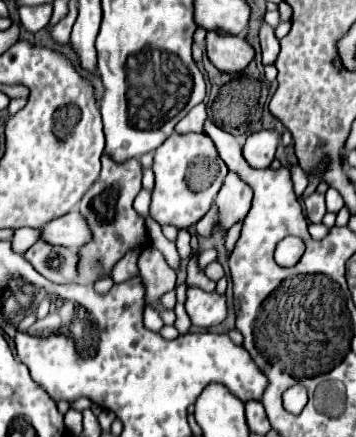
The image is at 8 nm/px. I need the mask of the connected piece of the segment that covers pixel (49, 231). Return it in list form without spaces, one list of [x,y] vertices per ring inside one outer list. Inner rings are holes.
[[[73,209],[67,215],[49,221],[43,227],[43,239],[51,245],[79,249],[93,239],[93,233],[85,217],[79,213],[79,209]]]

